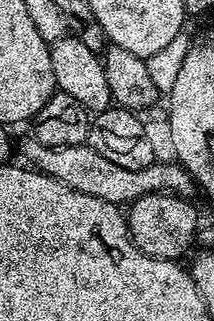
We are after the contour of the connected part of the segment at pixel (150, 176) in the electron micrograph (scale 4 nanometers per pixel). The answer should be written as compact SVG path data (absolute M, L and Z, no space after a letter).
M27 137L24 141L23 155L32 168L69 185L69 189L77 189L77 193L85 193L89 197L101 197L101 201L109 201L116 205L130 205L146 195L164 193L191 197L197 191L191 174L178 161L170 161L171 163L156 161L145 169L124 169L121 165L107 160L106 157L101 157L97 149L87 146L86 143L64 147L43 147L33 137Z

